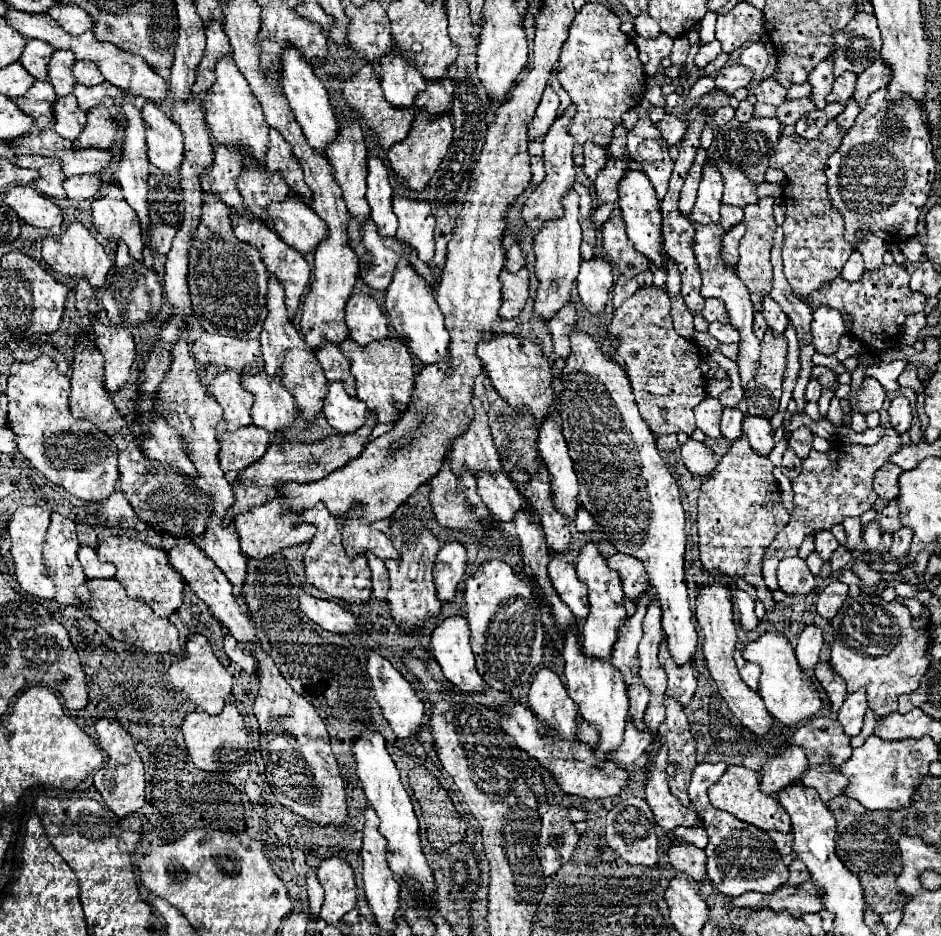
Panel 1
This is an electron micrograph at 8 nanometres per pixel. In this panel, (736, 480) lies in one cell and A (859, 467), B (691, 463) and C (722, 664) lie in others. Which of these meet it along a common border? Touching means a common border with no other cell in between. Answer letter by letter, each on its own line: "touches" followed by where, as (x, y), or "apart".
A: touches (764, 552)
B: touches (714, 468)
C: touches (721, 576)

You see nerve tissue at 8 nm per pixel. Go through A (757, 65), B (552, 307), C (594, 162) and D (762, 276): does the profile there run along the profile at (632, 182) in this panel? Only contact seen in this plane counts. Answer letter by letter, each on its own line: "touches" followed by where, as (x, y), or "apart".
A: apart
B: apart
C: apart
D: apart

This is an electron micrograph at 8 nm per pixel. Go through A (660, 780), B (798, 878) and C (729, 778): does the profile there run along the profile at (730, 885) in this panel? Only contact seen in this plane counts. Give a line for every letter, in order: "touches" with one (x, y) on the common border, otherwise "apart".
A: touches (696, 814)
B: touches (788, 875)
C: touches (729, 812)

